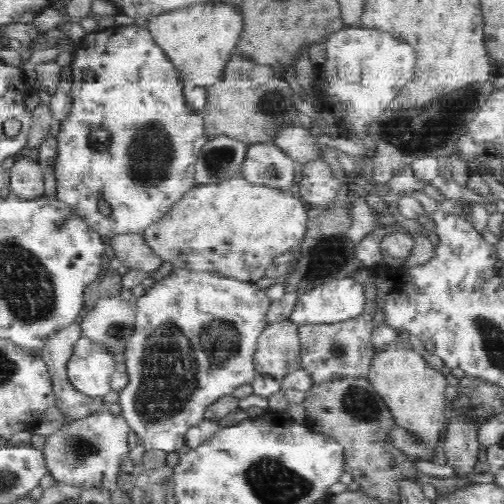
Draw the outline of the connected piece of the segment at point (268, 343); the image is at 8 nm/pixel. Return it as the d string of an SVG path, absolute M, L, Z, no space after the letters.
M290 320L268 324L256 340L253 362L258 375L277 379L301 369L297 323Z

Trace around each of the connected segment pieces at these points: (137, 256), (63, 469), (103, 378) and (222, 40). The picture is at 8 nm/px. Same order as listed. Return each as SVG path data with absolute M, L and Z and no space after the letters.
M143 233L117 234L108 239L115 258L128 269L138 269L152 273L158 270L163 260L146 244Z
M96 411L70 418L59 430L46 436L42 450L46 470L56 484L74 486L81 490L114 491L123 477L124 462L131 452L128 444L130 430L131 426L122 412L116 415L108 411Z
M82 336L68 360L67 373L79 391L90 396L104 396L113 390L111 376L117 366L114 354L106 346Z
M210 2L184 9L172 9L168 13L151 17L147 27L154 43L176 67L180 80L205 89L222 80L226 63L236 52L236 44L243 30L242 16L232 6Z

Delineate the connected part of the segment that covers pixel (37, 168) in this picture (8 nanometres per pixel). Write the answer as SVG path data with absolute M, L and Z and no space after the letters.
M20 159L9 171L10 194L28 200L44 196L44 172L38 160Z

